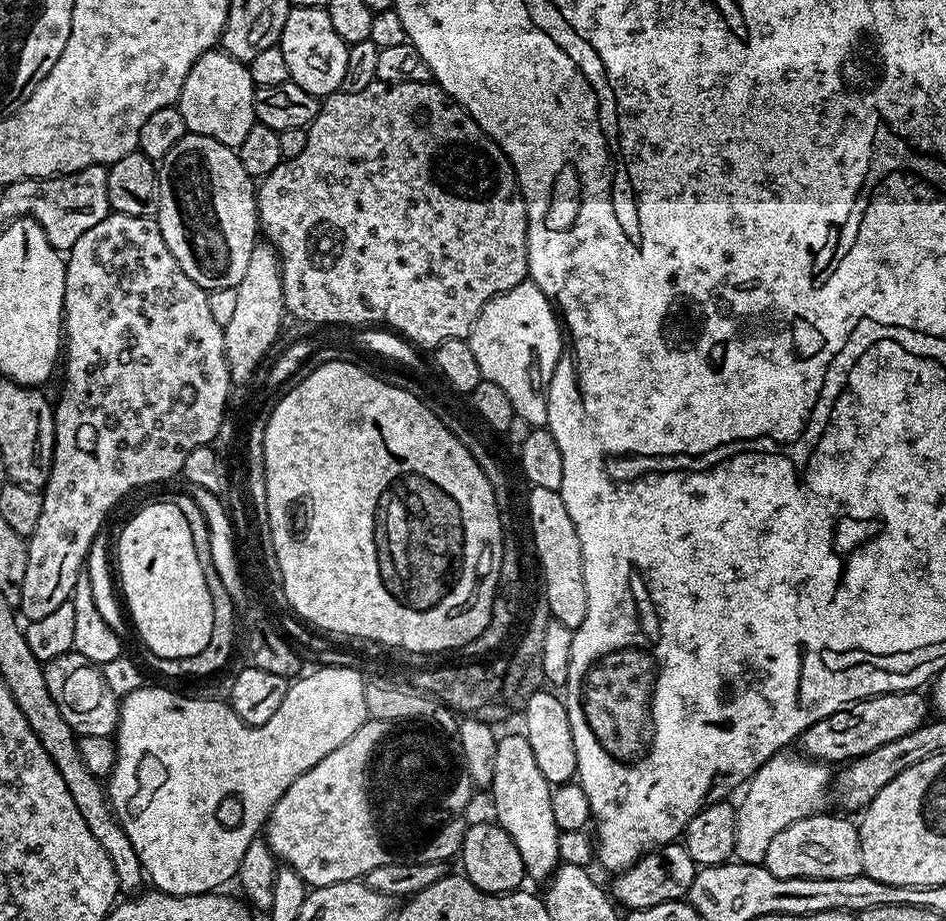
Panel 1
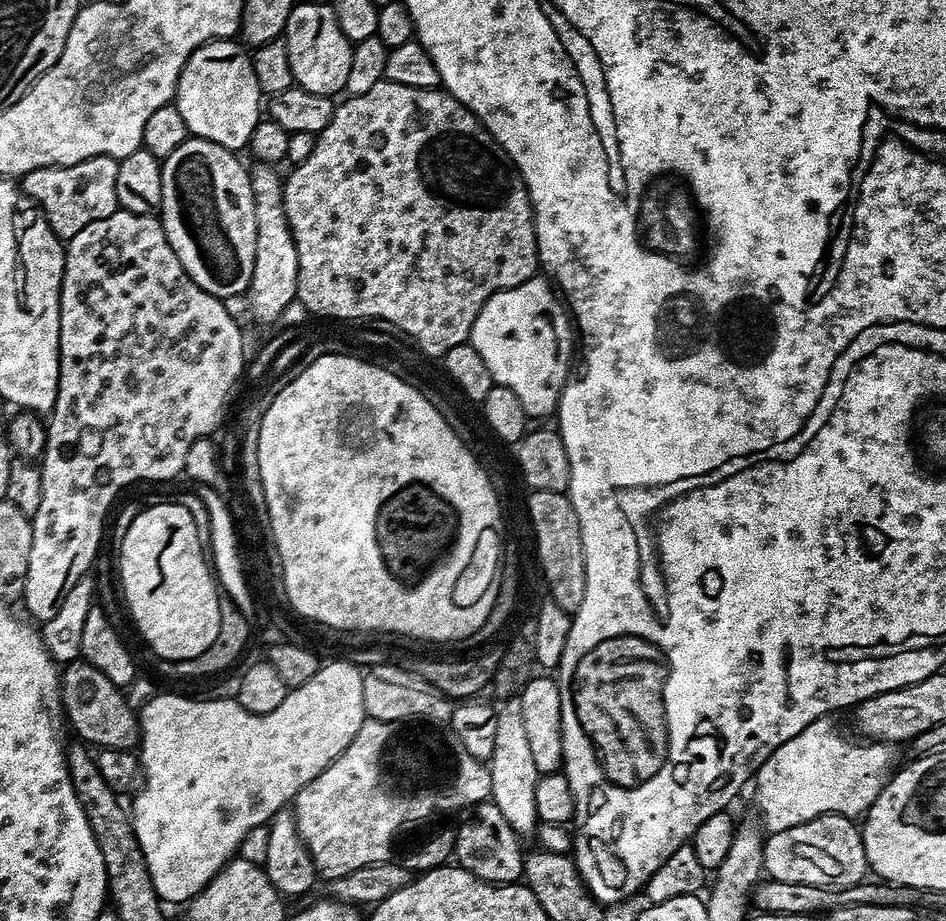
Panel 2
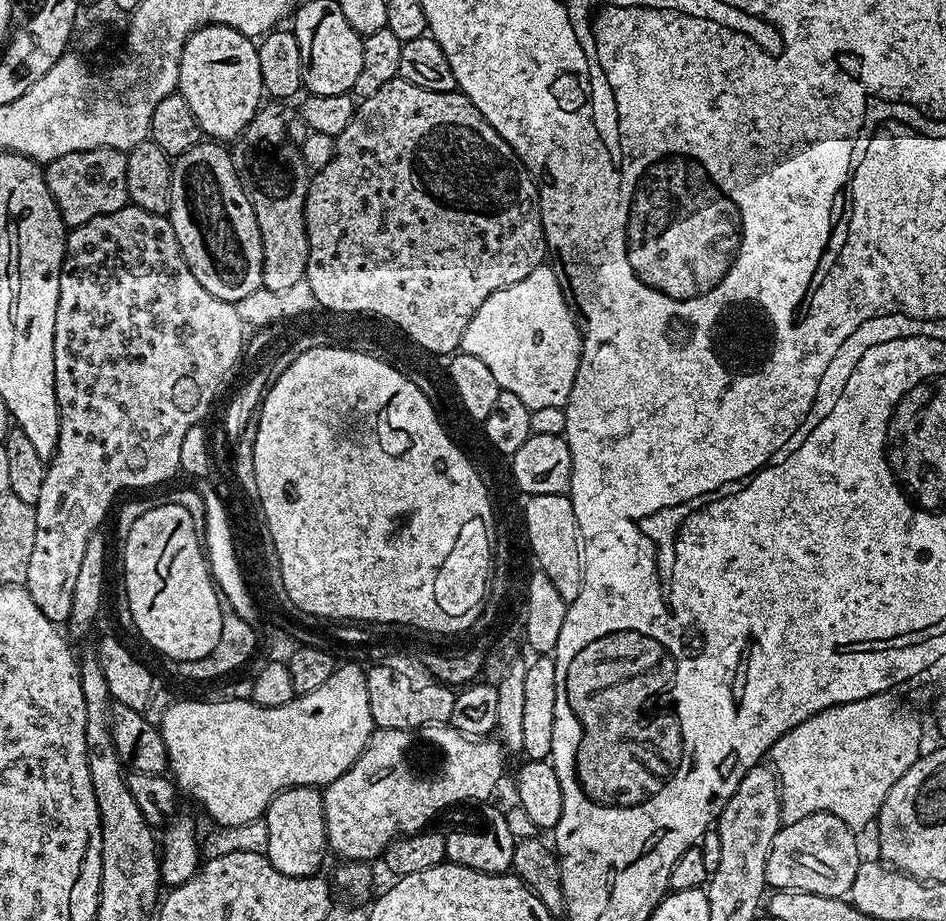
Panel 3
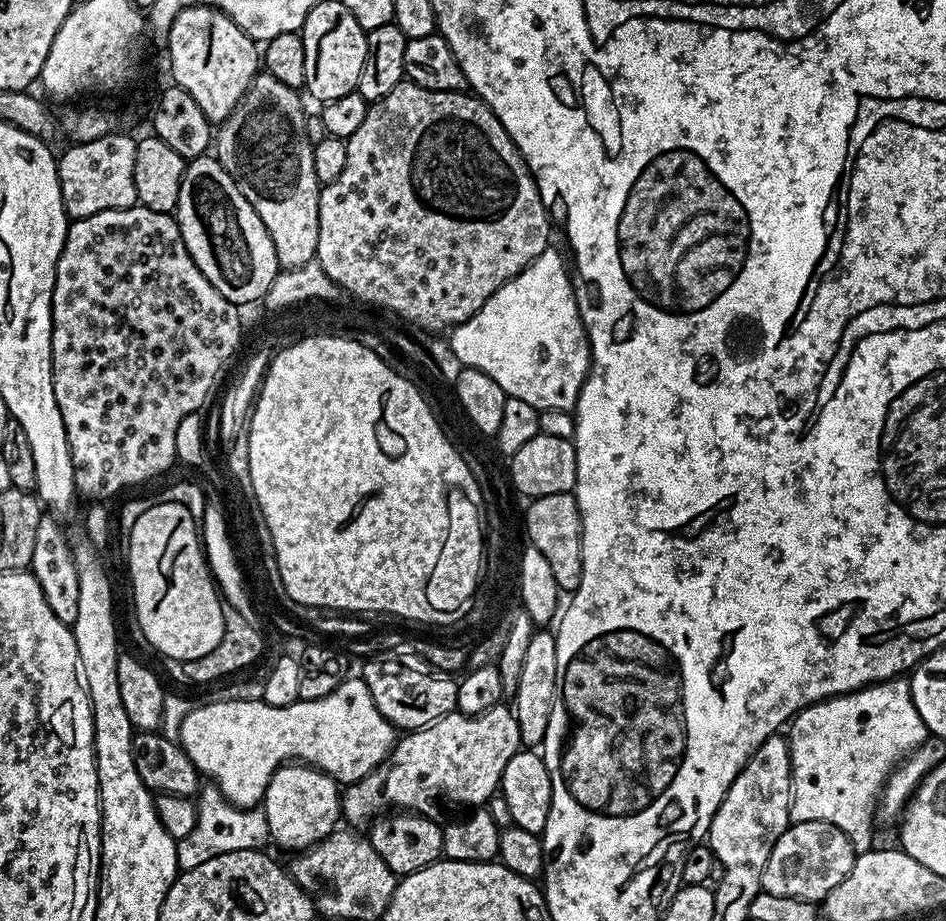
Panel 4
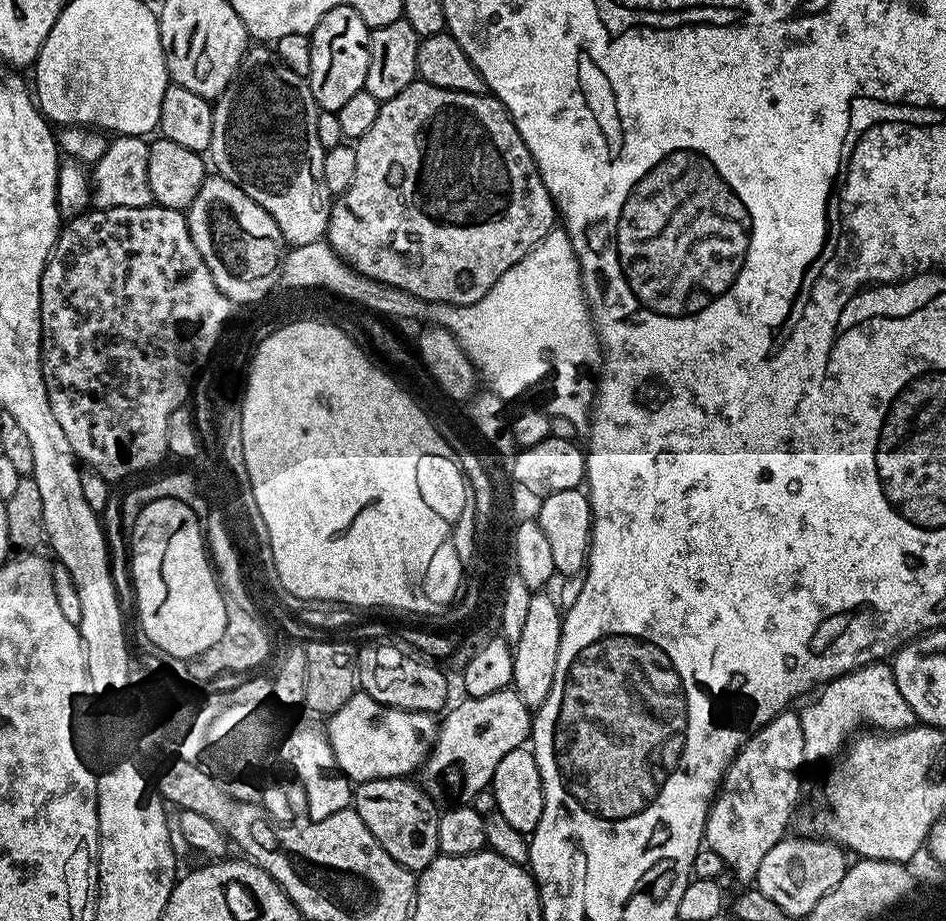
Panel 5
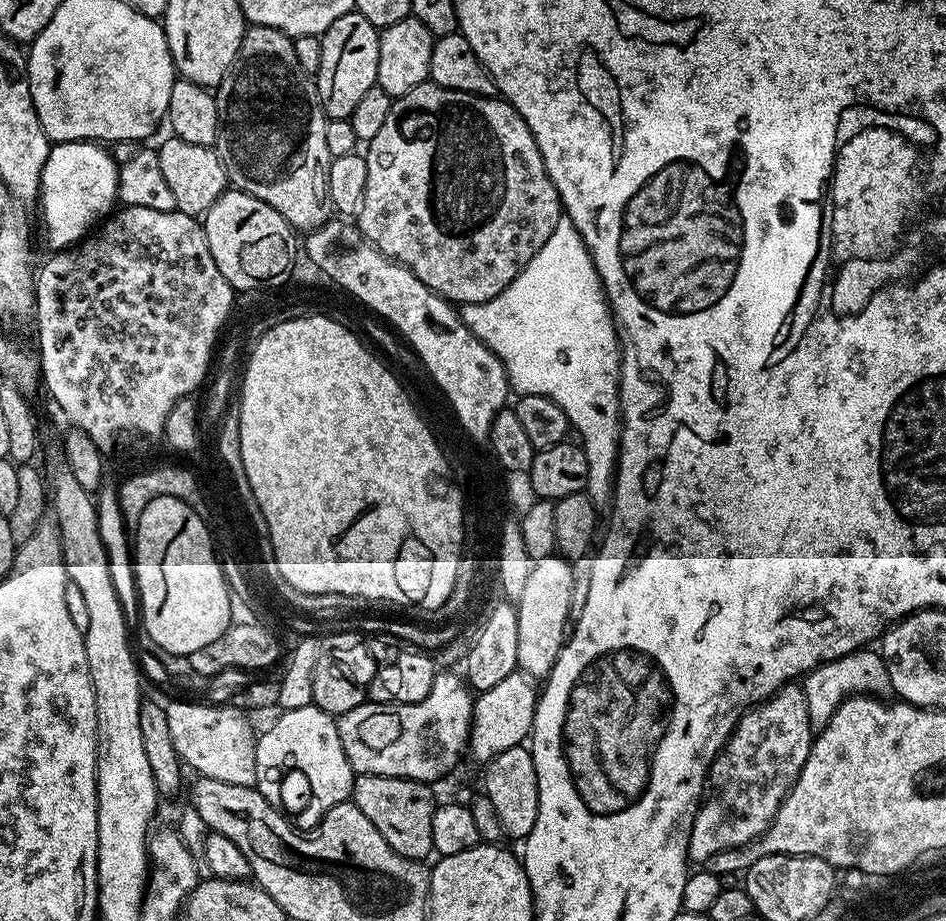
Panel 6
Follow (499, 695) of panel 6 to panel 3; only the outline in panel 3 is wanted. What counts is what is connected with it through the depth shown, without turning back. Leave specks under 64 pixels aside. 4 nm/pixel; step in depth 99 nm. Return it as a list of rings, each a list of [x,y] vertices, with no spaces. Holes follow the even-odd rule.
[[[437,724],[431,729],[432,740],[440,747],[440,752],[444,755],[444,761],[440,764],[440,776],[436,776],[431,780],[428,776],[419,776],[412,769],[412,764],[408,761],[408,747],[411,746],[412,740],[407,731],[403,728],[376,728],[372,736],[368,739],[367,746],[364,747],[364,752],[356,761],[354,766],[350,766],[350,770],[346,770],[346,774],[342,774],[340,778],[334,778],[334,782],[330,782],[323,789],[322,795],[324,798],[324,817],[326,818],[326,834],[328,835],[328,846],[333,853],[337,852],[341,857],[341,861],[347,862],[350,860],[358,860],[361,862],[372,862],[372,859],[383,857],[384,851],[392,845],[392,841],[397,840],[400,836],[411,836],[414,832],[423,832],[429,827],[428,824],[443,808],[448,808],[451,804],[456,804],[459,800],[484,800],[480,802],[488,802],[492,795],[496,792],[496,787],[500,784],[500,779],[504,776],[504,756],[506,757],[505,749],[502,747],[499,739],[496,738],[473,738],[462,734],[458,730],[454,730],[451,724]]]

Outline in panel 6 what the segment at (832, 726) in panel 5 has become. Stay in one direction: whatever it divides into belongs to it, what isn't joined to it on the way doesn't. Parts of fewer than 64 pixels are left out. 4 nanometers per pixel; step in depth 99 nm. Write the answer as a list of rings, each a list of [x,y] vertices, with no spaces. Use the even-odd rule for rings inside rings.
[[[857,650],[837,660],[820,664],[813,672],[803,677],[802,687],[806,694],[810,722],[816,730],[827,726],[840,703],[849,700],[851,696],[884,698],[892,692],[888,663],[876,650]]]

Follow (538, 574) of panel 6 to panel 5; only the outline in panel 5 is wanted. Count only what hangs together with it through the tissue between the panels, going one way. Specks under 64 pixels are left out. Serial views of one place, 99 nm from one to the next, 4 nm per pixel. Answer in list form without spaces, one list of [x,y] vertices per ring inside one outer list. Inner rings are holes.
[[[544,590],[537,591],[530,598],[530,611],[522,630],[522,638],[512,649],[514,658],[514,674],[511,687],[520,695],[522,702],[530,710],[539,710],[550,694],[550,686],[554,686],[554,666],[558,666],[558,646],[560,645],[560,626],[562,608],[548,597]]]

